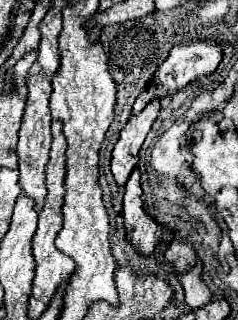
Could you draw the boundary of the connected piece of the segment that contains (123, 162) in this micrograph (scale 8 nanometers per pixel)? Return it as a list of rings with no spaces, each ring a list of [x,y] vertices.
[[[153,98],[139,114],[131,116],[127,120],[127,124],[123,126],[119,140],[113,148],[113,160],[111,160],[111,172],[119,186],[125,186],[129,174],[137,166],[141,144],[143,144],[149,128],[153,126],[157,114],[159,114],[159,100]]]

